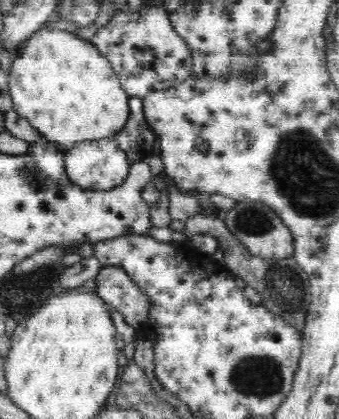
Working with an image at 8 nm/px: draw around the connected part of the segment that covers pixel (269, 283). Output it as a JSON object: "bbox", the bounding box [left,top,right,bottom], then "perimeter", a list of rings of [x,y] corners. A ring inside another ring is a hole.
{"bbox":[183,214,311,329],"perimeter":[[[196,214],[185,220],[183,233],[191,237],[198,232],[207,237],[213,237],[219,242],[219,248],[225,253],[224,267],[238,278],[242,285],[251,286],[262,297],[261,305],[276,315],[282,315],[294,327],[302,329],[306,320],[307,310],[310,306],[311,291],[306,271],[290,258],[262,258],[254,256],[232,233],[228,230],[221,215]]]}

